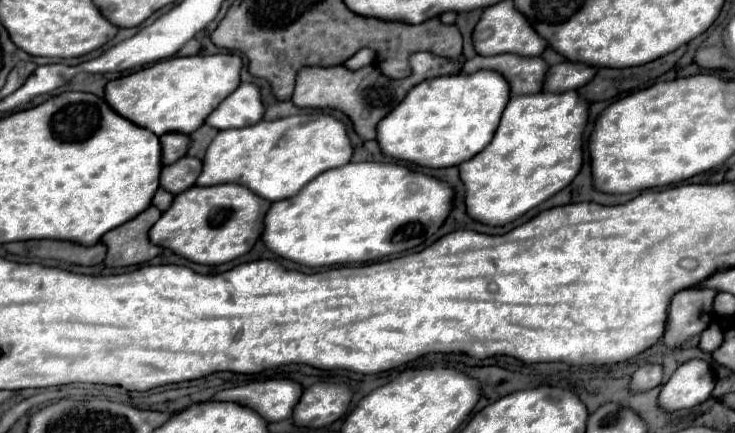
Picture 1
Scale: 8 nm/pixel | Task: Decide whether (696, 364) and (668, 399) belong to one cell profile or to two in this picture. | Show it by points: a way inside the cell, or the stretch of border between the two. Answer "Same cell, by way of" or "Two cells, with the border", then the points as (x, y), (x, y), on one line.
Same cell, by way of (677, 383)

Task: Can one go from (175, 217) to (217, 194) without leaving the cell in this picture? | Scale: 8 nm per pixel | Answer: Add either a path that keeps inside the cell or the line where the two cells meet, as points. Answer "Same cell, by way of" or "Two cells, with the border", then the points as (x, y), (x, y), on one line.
Same cell, by way of (177, 212), (201, 211), (201, 196)

